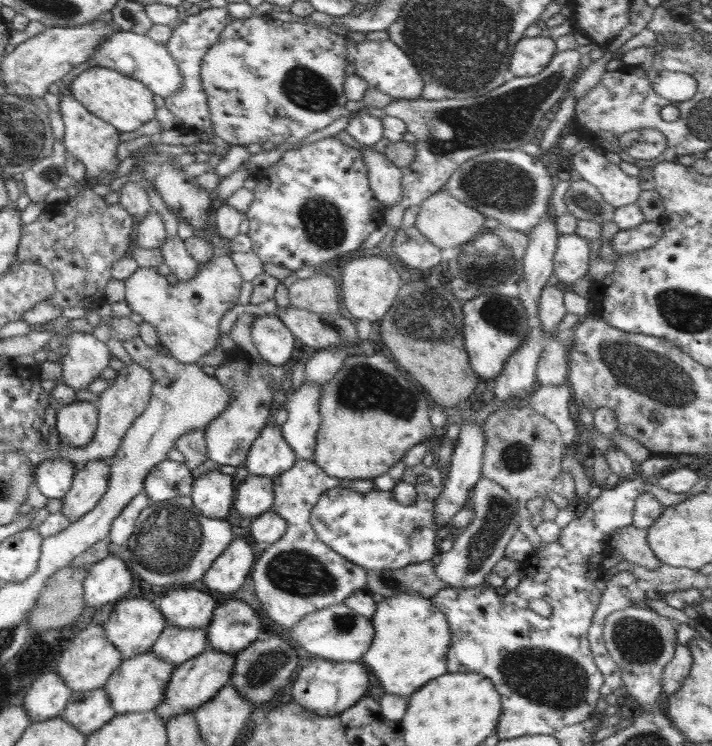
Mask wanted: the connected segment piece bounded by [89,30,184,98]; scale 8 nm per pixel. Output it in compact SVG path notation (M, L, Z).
M112 31L104 37L103 42L96 46L93 56L89 59L93 67L110 68L116 72L124 73L128 77L139 80L147 86L153 94L168 97L182 87L182 74L176 67L176 62L168 53L165 46L160 45L148 35L139 35L135 32Z

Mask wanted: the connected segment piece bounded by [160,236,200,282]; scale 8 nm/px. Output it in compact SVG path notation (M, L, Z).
M167 236L166 242L160 246L160 252L164 257L164 263L168 264L170 272L178 278L179 282L192 280L200 270L200 263L186 251L184 241L178 236L176 238Z

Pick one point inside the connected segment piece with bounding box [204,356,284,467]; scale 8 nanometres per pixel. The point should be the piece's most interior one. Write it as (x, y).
(228, 438)

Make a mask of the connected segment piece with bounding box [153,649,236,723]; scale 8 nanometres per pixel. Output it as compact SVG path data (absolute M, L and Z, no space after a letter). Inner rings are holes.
M209 649L184 661L172 671L168 688L164 693L164 701L153 712L156 712L156 716L160 716L165 723L172 716L178 716L184 712L190 712L190 710L194 711L202 703L208 702L224 685L229 683L232 671L234 671L234 663L236 663L236 655L230 656L230 654L212 652Z

